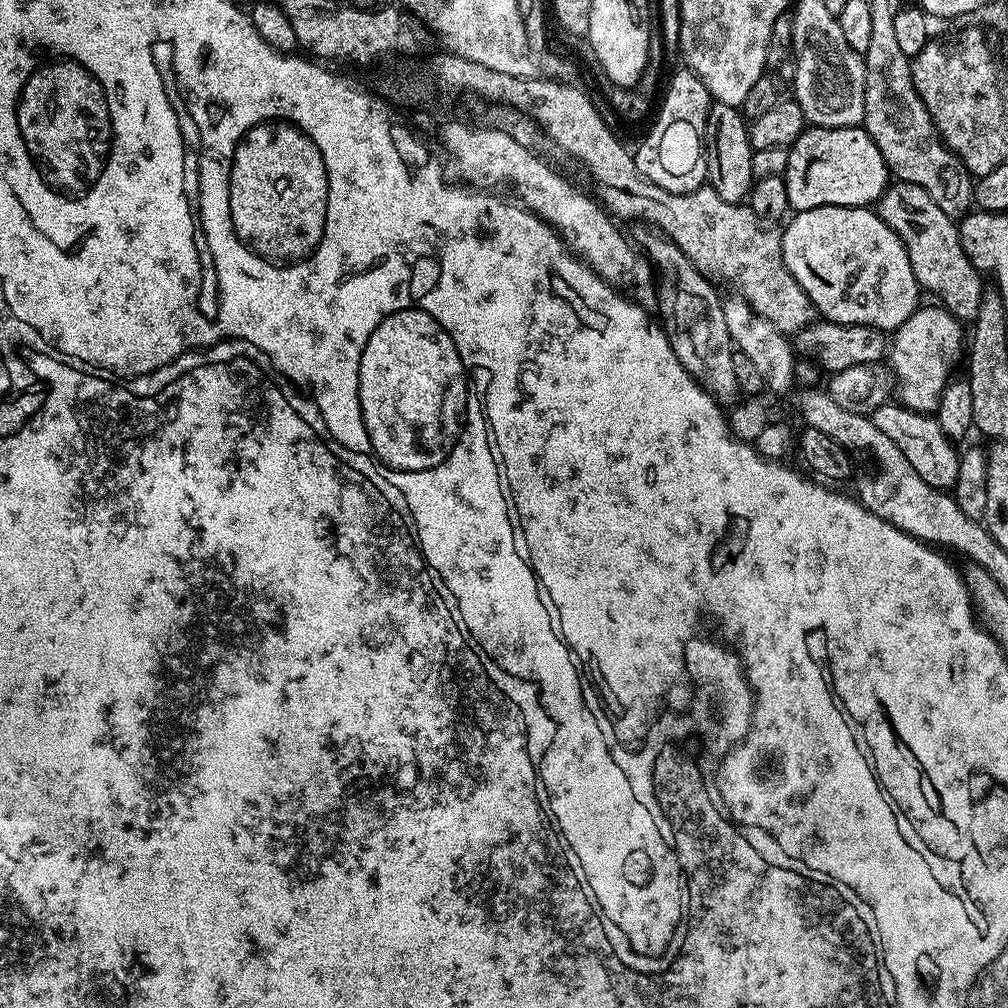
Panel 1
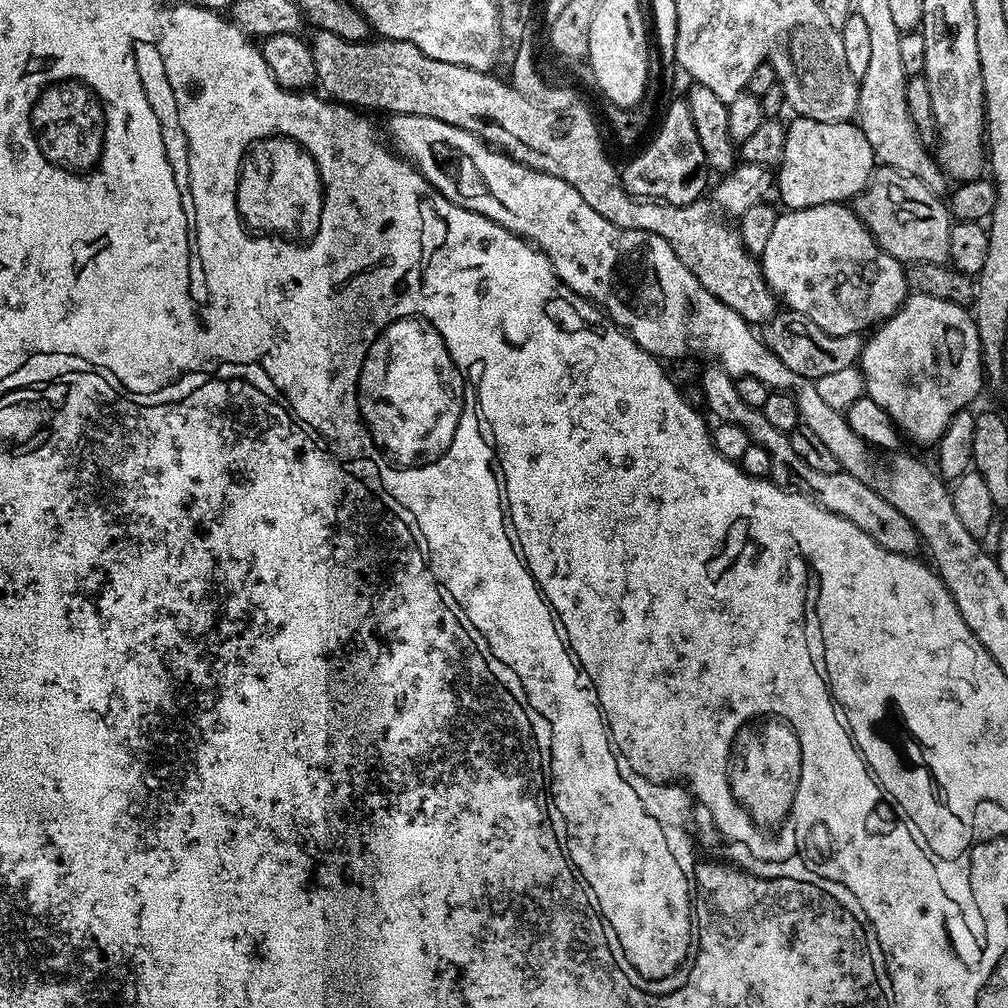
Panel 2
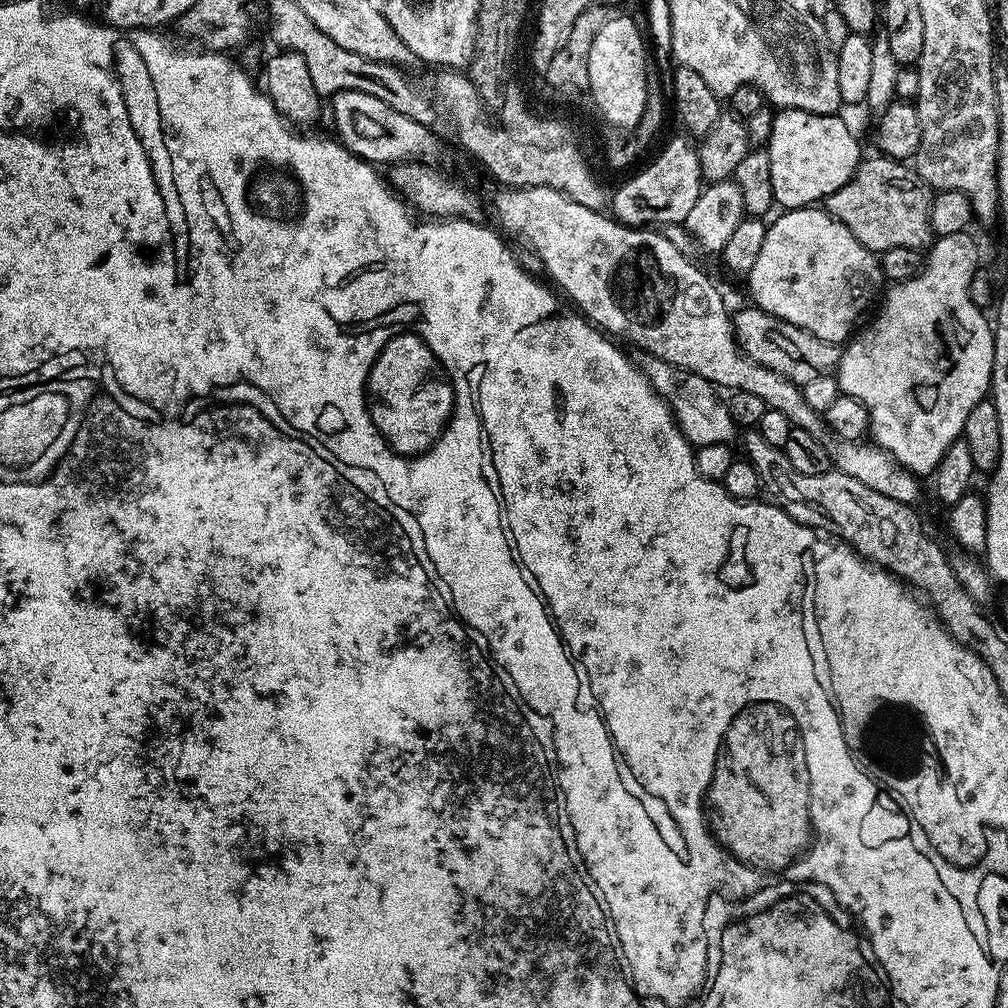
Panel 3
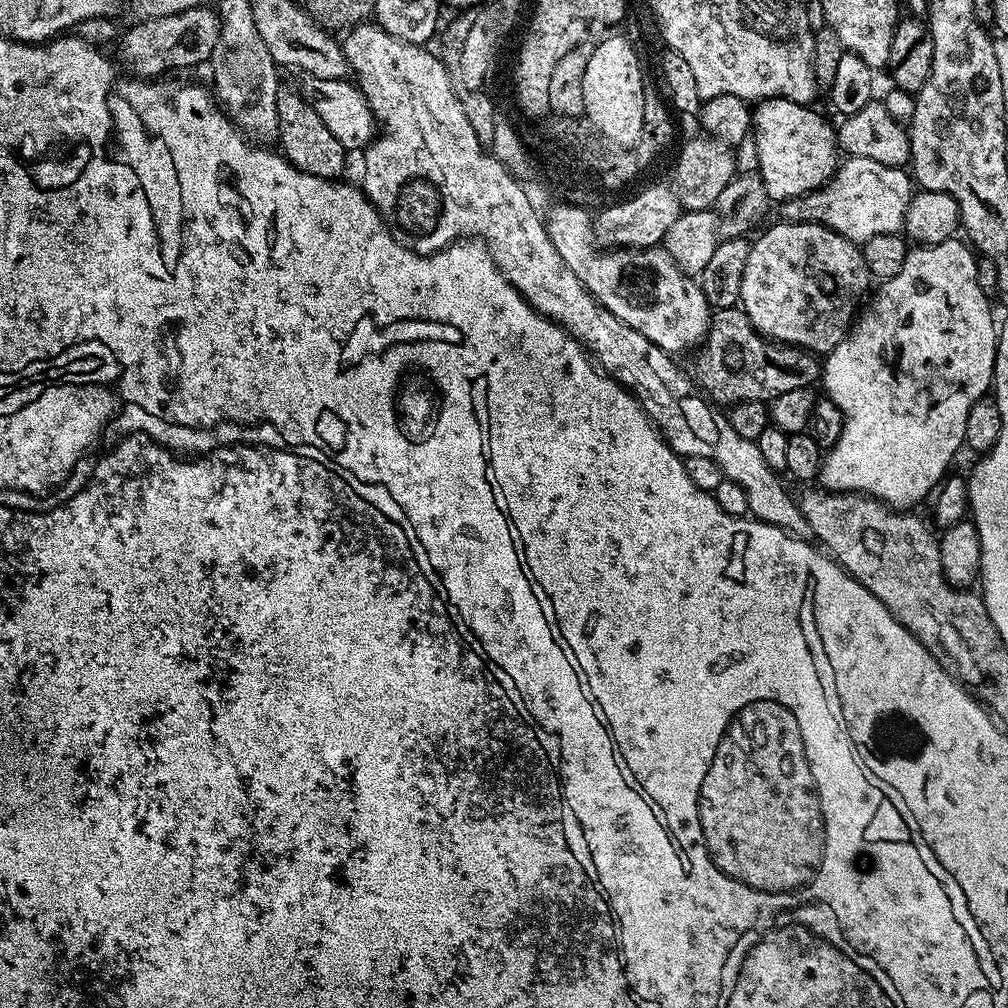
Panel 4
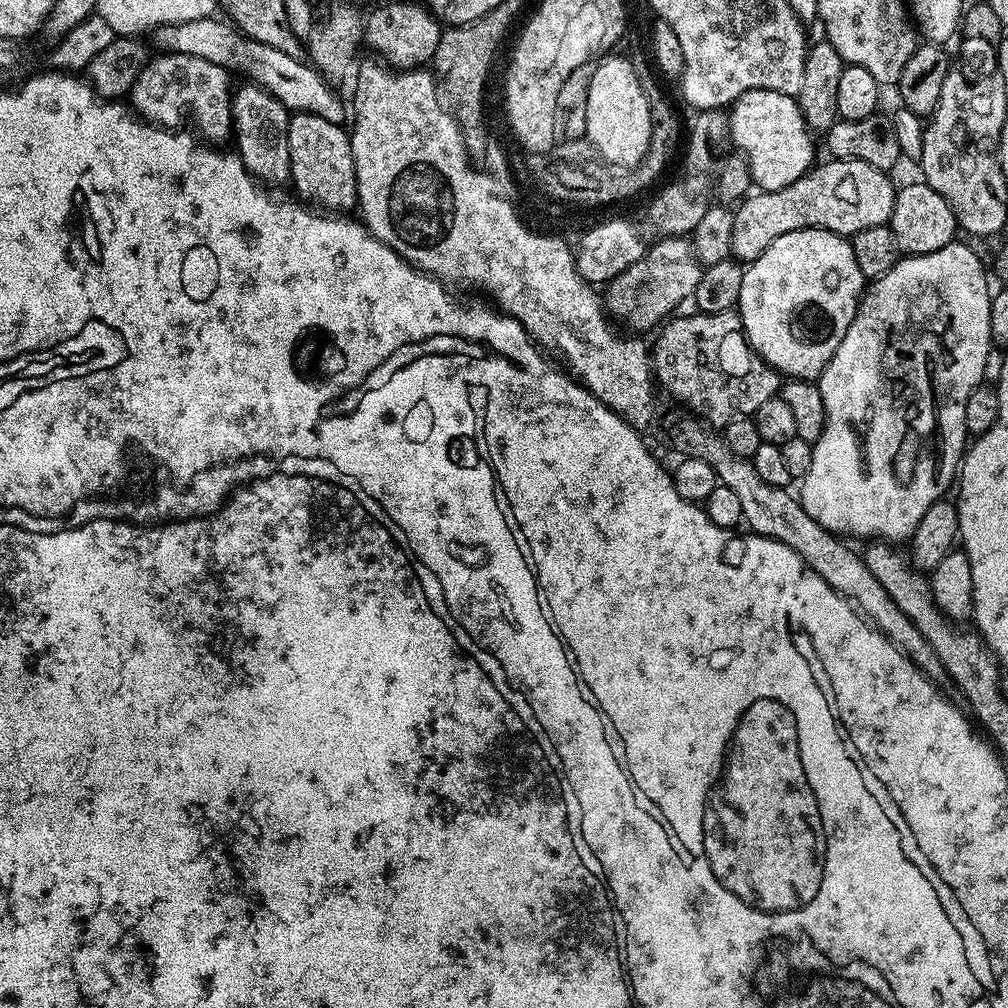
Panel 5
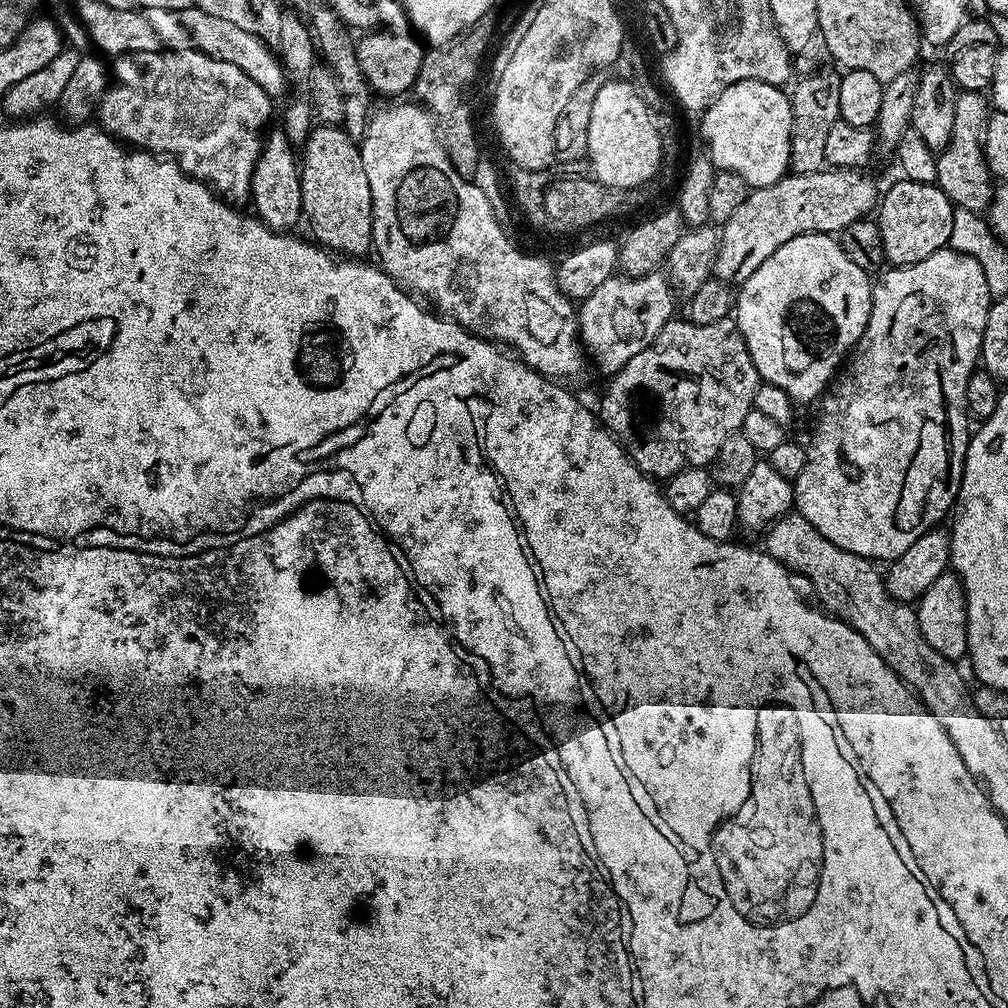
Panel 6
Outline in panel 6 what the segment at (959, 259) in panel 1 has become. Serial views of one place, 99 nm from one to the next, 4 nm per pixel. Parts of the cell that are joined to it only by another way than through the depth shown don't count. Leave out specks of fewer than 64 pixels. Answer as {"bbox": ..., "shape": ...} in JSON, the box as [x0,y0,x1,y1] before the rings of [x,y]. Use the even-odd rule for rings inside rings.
{"bbox":[714,168,878,286],"shape":[[[828,168],[814,174],[785,174],[774,186],[765,188],[753,188],[749,191],[745,201],[742,202],[734,214],[730,215],[719,229],[720,251],[716,253],[716,263],[714,265],[715,279],[723,284],[739,286],[744,283],[778,246],[790,242],[790,238],[810,234],[811,232],[827,232],[829,234],[839,234],[843,228],[850,226],[850,222],[858,222],[869,215],[868,212],[877,207],[878,188],[868,177],[869,173],[855,168]]]}

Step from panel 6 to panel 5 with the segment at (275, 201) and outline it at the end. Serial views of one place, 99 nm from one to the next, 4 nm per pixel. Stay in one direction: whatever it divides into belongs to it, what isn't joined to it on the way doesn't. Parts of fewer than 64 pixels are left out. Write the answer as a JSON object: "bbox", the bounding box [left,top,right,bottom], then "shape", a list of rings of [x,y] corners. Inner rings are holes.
{"bbox":[232,82,291,186],"shape":[[[251,82],[245,83],[246,86],[236,88],[232,96],[232,123],[234,141],[236,140],[237,155],[252,176],[257,181],[270,186],[280,186],[282,182],[287,183],[291,179],[290,172],[290,142],[289,142],[289,118],[288,108],[282,106],[276,98],[259,85]]]}

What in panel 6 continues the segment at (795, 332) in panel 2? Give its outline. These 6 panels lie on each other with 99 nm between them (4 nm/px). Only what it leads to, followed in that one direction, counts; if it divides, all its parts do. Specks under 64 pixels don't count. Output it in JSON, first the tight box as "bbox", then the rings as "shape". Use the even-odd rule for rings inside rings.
{"bbox":[598,318,762,482],"shape":[[[687,318],[669,320],[666,326],[662,326],[658,338],[654,338],[654,342],[650,342],[650,346],[646,346],[646,350],[641,350],[639,354],[634,354],[634,358],[630,358],[630,362],[626,362],[626,366],[618,369],[609,380],[612,381],[609,382],[608,389],[605,390],[604,397],[600,400],[600,408],[598,407],[598,419],[619,440],[625,452],[628,453],[629,458],[638,466],[638,470],[642,470],[647,476],[653,477],[660,482],[667,481],[668,477],[673,476],[675,472],[683,470],[689,463],[688,455],[699,446],[700,436],[704,439],[705,458],[708,459],[708,462],[715,461],[722,442],[726,442],[728,435],[739,429],[740,423],[744,421],[748,411],[753,408],[752,399],[762,383],[758,370],[748,353],[746,342],[740,333],[740,327],[736,325],[735,319],[732,318],[710,322],[708,326],[698,326]]]}

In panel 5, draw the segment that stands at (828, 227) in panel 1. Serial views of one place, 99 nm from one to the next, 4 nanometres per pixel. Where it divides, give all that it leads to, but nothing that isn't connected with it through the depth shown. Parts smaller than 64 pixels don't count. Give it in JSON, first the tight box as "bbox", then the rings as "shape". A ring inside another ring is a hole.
{"bbox":[738,228,866,381],"shape":[[[821,228],[782,234],[782,238],[774,238],[758,259],[751,261],[744,269],[738,305],[744,337],[748,345],[781,377],[815,381],[830,362],[834,350],[838,350],[838,342],[842,342],[865,288],[866,278],[862,270],[858,270],[854,250],[845,237]]]}

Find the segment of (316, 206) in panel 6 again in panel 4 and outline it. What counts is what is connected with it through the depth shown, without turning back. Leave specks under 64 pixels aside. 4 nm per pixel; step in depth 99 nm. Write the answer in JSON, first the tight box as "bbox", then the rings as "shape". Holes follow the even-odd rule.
{"bbox":[277,82,346,180],"shape":[[[287,82],[281,83],[277,98],[278,122],[280,134],[278,148],[285,160],[306,174],[314,174],[323,180],[336,180],[344,172],[344,156],[346,149],[334,134],[330,134],[330,126],[322,122],[322,118],[300,95],[299,87],[292,88]]]}

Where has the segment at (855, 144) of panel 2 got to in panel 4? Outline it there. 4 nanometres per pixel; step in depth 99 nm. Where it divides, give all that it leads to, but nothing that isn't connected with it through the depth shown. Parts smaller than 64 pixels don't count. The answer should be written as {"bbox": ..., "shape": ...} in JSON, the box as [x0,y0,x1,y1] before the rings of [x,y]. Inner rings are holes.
{"bbox":[754,100,838,202],"shape":[[[762,100],[754,108],[754,135],[757,140],[760,177],[768,191],[769,201],[783,202],[813,192],[832,179],[838,167],[838,132],[815,112],[815,107],[789,100]]]}

